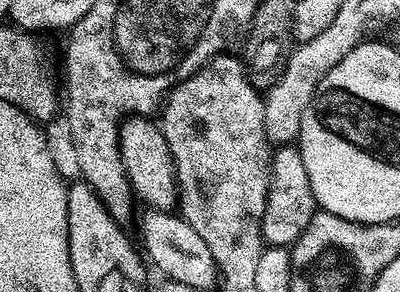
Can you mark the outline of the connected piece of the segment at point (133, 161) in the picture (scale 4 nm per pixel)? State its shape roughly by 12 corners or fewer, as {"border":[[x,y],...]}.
{"border":[[130,117],[118,143],[137,198],[178,207],[178,174],[157,122]]}

